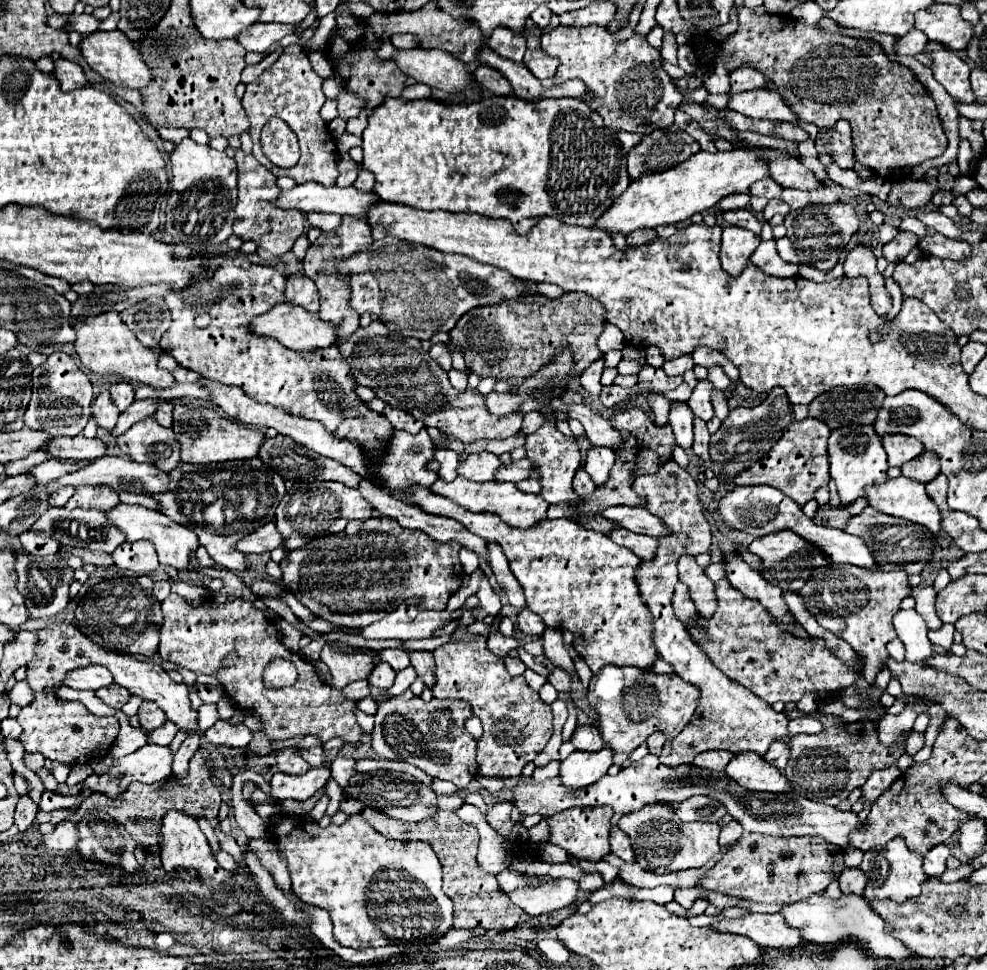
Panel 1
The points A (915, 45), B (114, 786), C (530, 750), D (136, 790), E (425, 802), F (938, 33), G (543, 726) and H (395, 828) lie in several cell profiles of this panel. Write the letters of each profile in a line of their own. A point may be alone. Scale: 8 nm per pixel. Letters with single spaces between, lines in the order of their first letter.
A
B
C G
D
E
F
H

